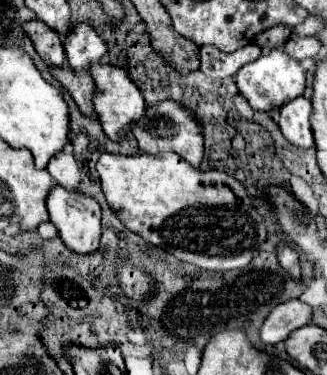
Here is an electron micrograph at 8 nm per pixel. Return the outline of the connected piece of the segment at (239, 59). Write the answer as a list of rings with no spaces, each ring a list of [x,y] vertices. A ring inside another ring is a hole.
[[[248,43],[234,53],[224,53],[218,47],[204,45],[200,47],[200,61],[202,61],[200,69],[214,79],[224,79],[224,77],[236,75],[236,71],[242,65],[256,61],[260,55],[262,55],[262,49],[256,47],[254,43]]]

